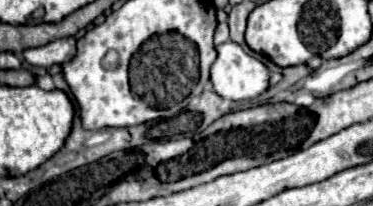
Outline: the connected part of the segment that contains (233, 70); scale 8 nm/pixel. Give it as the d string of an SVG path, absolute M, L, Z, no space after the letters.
M237 43L217 45L217 59L211 67L215 93L223 99L255 99L269 89L269 69L257 57L245 53Z

